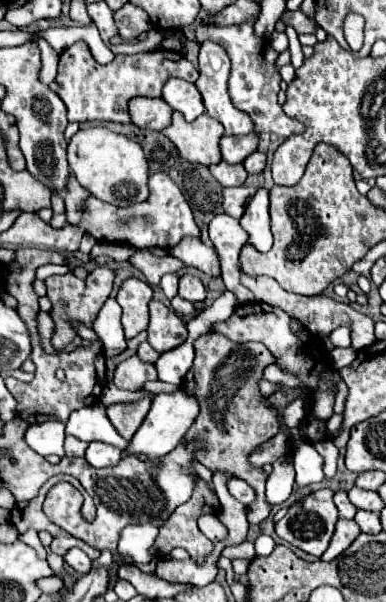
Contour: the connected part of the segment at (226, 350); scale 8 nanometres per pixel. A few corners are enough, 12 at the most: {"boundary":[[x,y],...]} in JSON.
{"boundary":[[220,333],[194,343],[186,389],[200,415],[198,461],[256,489],[256,525],[272,507],[248,455],[280,431],[256,389],[270,353]]}

